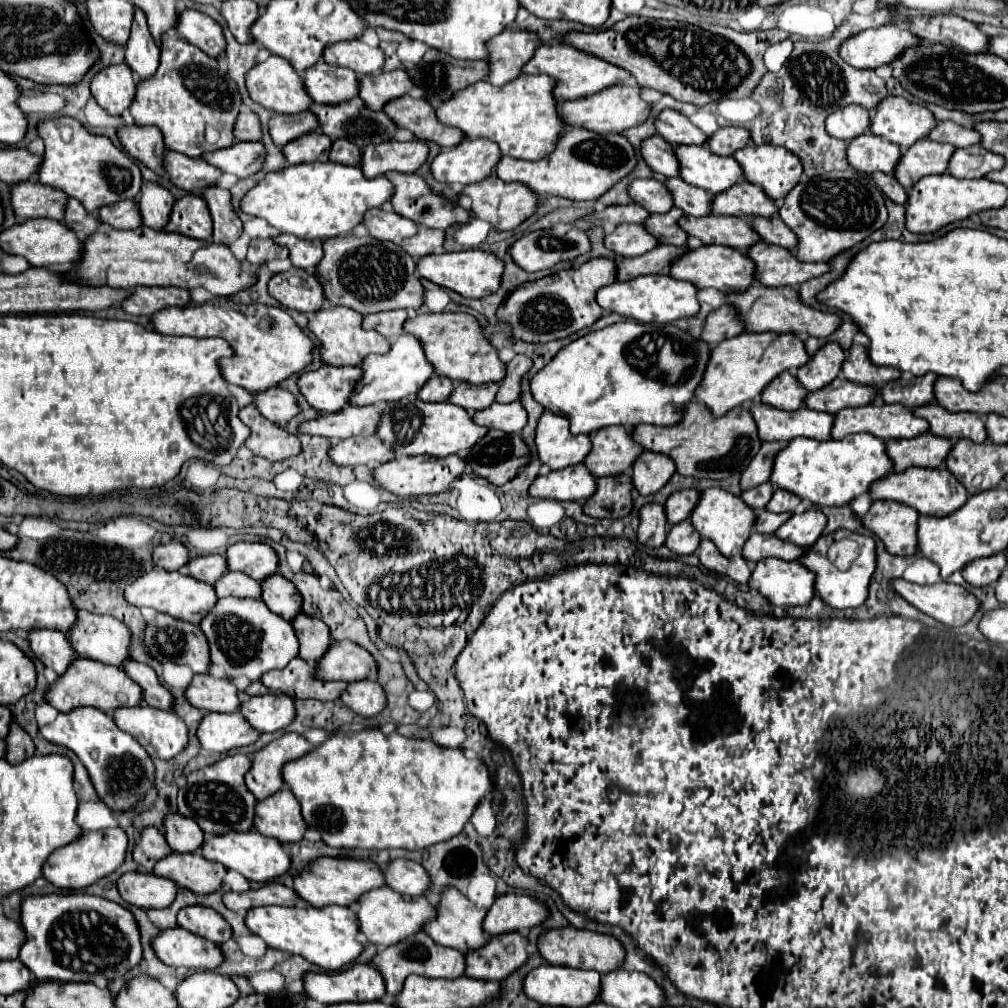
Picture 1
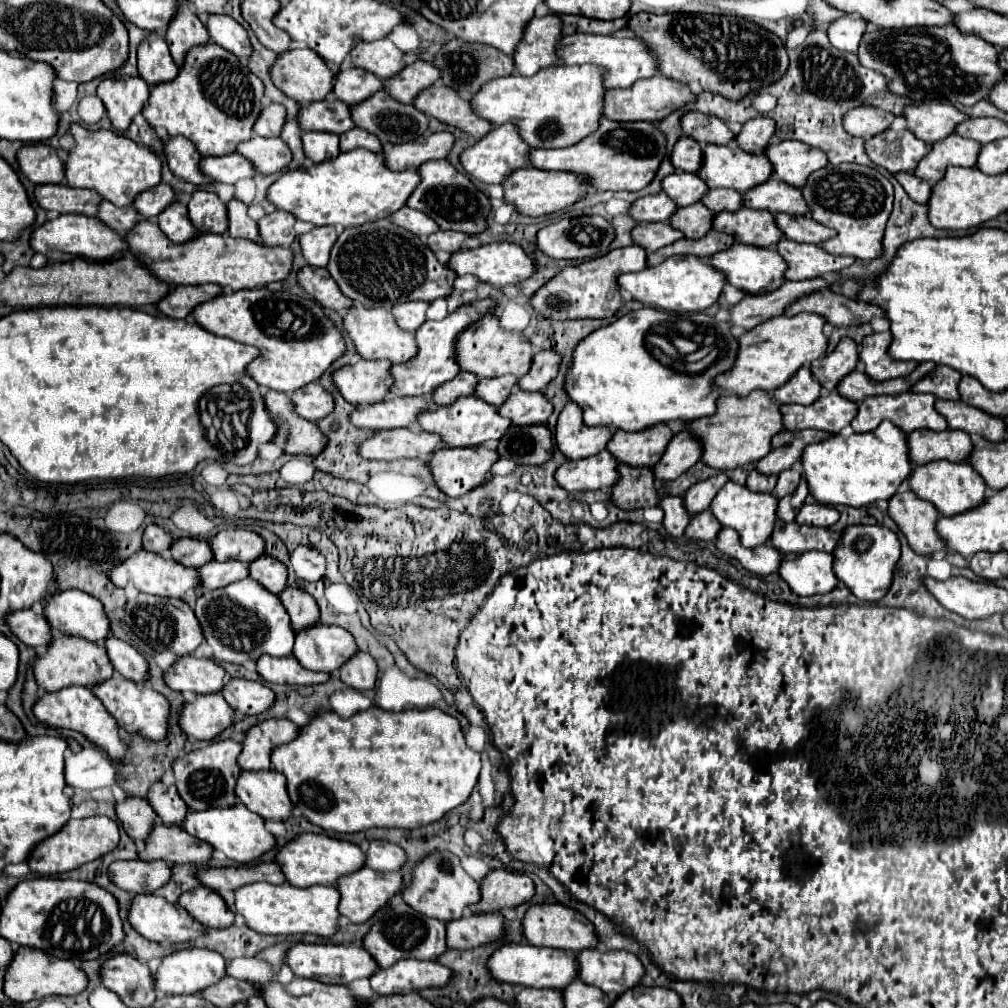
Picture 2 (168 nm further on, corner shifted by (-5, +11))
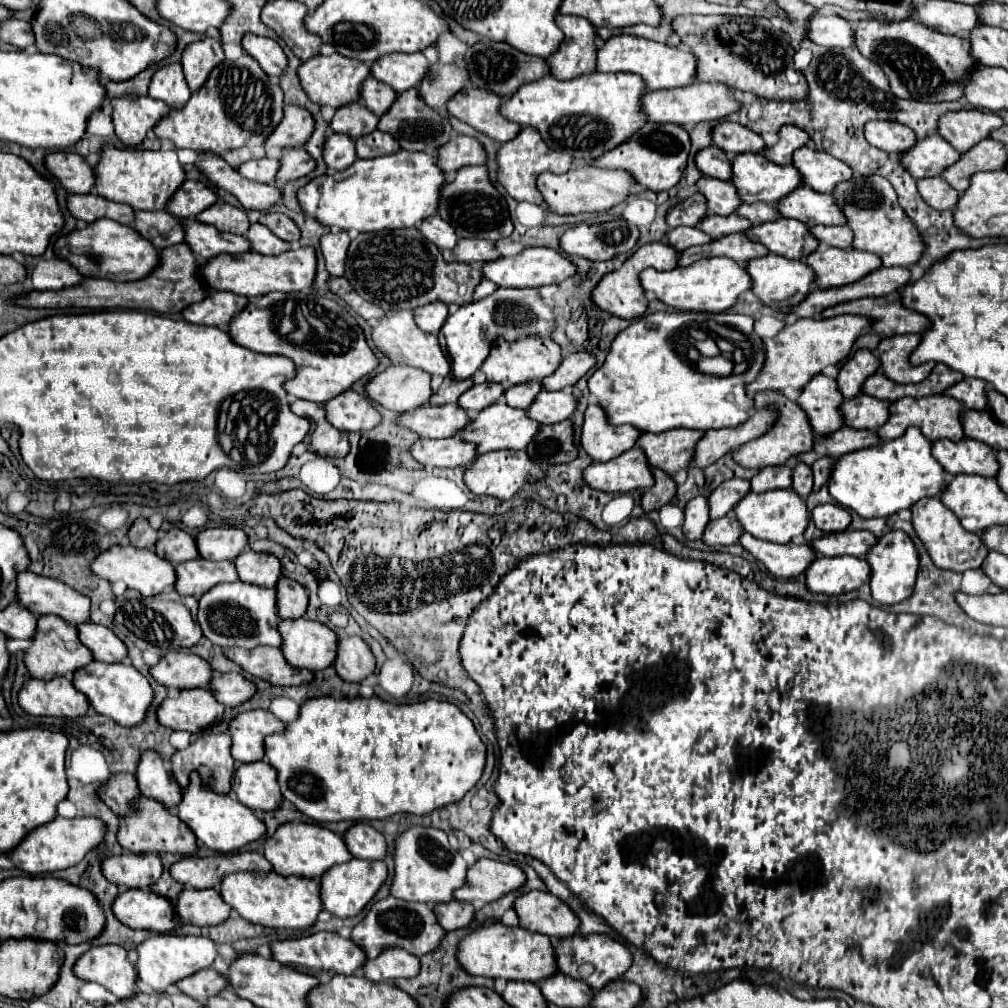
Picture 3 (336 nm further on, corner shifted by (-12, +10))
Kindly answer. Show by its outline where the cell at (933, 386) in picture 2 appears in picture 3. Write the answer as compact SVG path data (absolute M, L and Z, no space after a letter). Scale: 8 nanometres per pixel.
M964 379L962 383L956 383L950 389L946 389L946 395L958 399L964 407L974 411L984 411L988 407L986 383L980 379Z

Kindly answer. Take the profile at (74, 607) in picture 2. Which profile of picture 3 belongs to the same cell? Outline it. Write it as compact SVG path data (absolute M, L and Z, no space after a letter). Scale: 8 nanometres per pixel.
M24 571L16 577L16 601L34 615L58 615L72 625L90 621L90 599L52 577Z

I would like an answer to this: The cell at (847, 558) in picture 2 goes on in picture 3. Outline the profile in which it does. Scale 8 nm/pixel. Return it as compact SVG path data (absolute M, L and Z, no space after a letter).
M890 531L884 537L880 537L878 545L874 545L870 549L870 553L866 555L866 561L872 567L870 589L872 589L872 597L874 597L876 603L896 605L896 603L900 603L900 601L904 601L912 595L916 575L918 575L920 557L918 557L914 541L904 531Z

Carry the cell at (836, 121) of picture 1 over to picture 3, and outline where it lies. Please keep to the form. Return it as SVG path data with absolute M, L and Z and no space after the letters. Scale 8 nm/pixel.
M870 121L864 127L866 141L886 153L900 155L916 145L916 133L894 121Z

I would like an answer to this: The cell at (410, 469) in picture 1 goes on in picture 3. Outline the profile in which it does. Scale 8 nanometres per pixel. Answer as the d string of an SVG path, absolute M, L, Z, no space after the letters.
M492 451L492 453L478 455L476 461L466 467L464 483L474 495L490 495L490 497L508 501L518 491L522 491L530 483L530 479L540 481L544 477L546 477L546 471L538 463L534 463L526 451Z

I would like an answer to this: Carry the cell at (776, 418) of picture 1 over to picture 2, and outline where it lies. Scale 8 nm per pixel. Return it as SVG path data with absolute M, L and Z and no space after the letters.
M833 392L827 398L817 398L809 406L797 406L797 404L779 404L779 410L783 414L783 426L785 430L805 430L815 428L829 434L839 434L857 414L857 404L841 398L837 392Z

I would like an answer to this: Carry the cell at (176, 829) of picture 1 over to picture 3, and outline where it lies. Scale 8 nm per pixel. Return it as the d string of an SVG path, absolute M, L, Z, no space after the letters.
M150 749L140 755L136 765L136 783L144 797L152 797L164 803L168 809L174 809L182 799L182 789L172 777L168 763Z

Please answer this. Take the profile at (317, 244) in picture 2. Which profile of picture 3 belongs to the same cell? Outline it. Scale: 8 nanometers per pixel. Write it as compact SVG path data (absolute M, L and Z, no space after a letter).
M346 231L338 233L338 235L324 235L320 239L320 249L326 261L326 269L332 277L342 277L344 269L346 269L346 253L348 253L348 245L350 245L350 237Z

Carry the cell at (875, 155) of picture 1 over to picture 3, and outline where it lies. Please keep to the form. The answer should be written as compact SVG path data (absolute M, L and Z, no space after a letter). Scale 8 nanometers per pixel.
M930 135L922 141L918 141L910 151L900 155L902 165L916 177L936 177L942 175L942 171L952 165L956 159L960 159L960 153L944 141L940 135Z

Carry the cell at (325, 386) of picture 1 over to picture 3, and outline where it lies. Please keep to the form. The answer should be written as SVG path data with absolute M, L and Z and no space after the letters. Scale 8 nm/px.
M394 365L370 379L366 393L386 409L410 413L416 407L424 407L434 391L428 373L408 365Z

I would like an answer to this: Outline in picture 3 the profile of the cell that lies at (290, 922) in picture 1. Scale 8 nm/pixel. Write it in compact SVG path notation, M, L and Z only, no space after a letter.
M232 873L222 879L218 893L246 921L264 927L304 929L314 925L322 911L320 885L316 881L304 881L304 877L280 877L278 873Z

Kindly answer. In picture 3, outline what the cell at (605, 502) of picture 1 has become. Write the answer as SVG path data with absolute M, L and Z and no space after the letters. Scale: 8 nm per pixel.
M652 469L652 473L654 473L656 483L654 487L646 489L642 495L642 507L646 513L660 509L662 505L670 503L672 497L676 495L676 483L668 473L664 473L662 469Z

